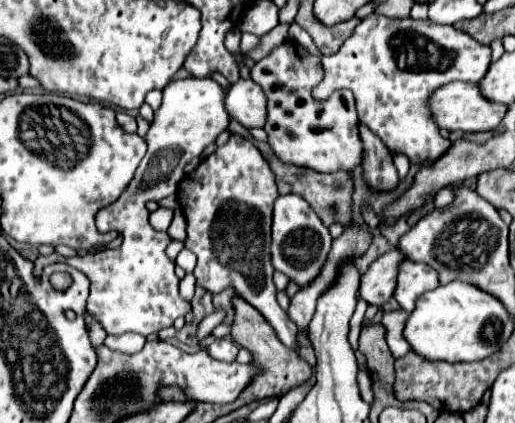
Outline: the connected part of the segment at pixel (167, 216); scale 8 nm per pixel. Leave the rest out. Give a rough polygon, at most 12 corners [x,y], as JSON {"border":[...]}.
{"border":[[158,208],[150,214],[156,230],[168,230],[172,222],[170,208]]}

